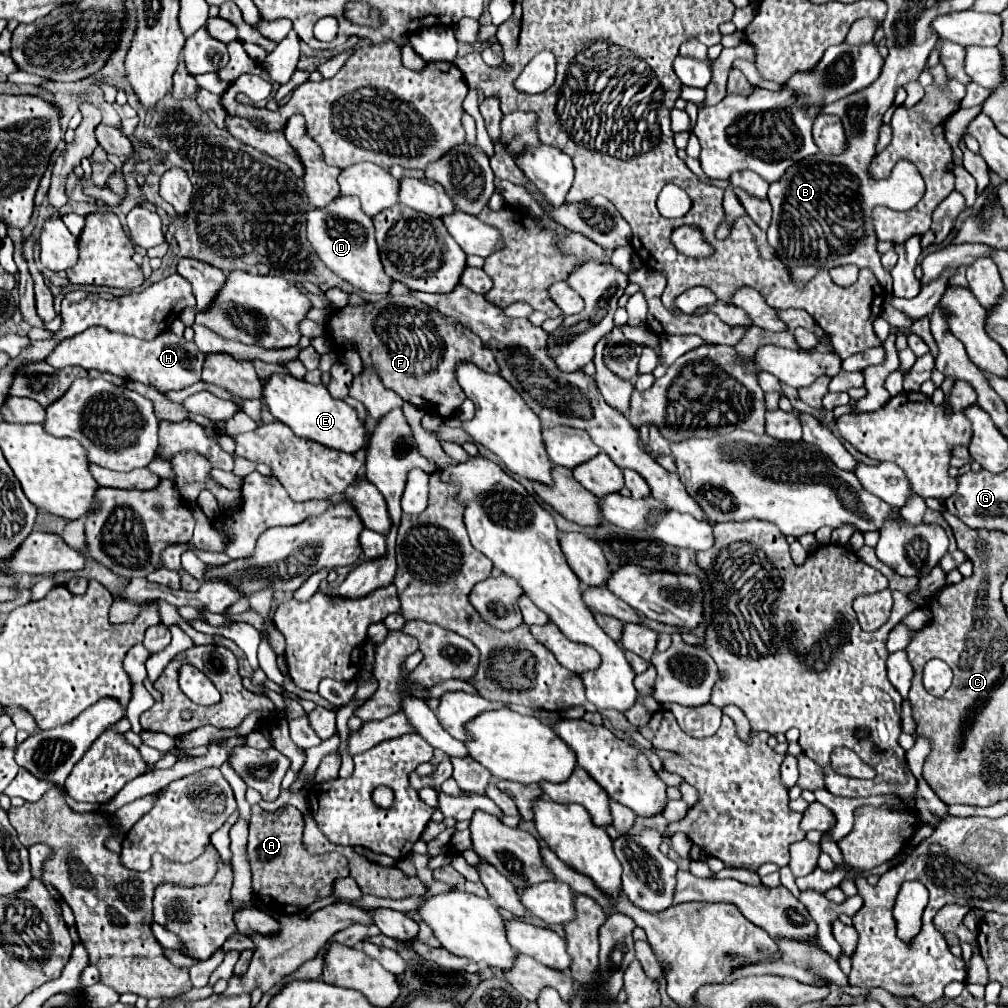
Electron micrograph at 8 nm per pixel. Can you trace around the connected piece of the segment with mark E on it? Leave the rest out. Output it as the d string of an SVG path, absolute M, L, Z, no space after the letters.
M272 374L262 384L262 400L276 420L284 422L296 436L320 442L328 448L354 454L366 446L366 428L358 420L356 410L352 410L344 400L330 396L326 386L314 386L292 374Z

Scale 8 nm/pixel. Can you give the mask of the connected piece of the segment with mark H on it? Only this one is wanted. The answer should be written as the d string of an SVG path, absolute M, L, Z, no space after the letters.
M92 326L72 338L62 340L50 352L50 356L46 358L46 364L54 368L66 368L66 366L82 366L86 370L96 368L100 372L116 374L126 380L136 380L136 382L154 386L160 392L168 392L168 390L182 390L198 382L202 360L204 360L204 354L196 348L194 342L186 342L184 338L174 336L170 330L146 342L132 336L110 332L102 326Z

